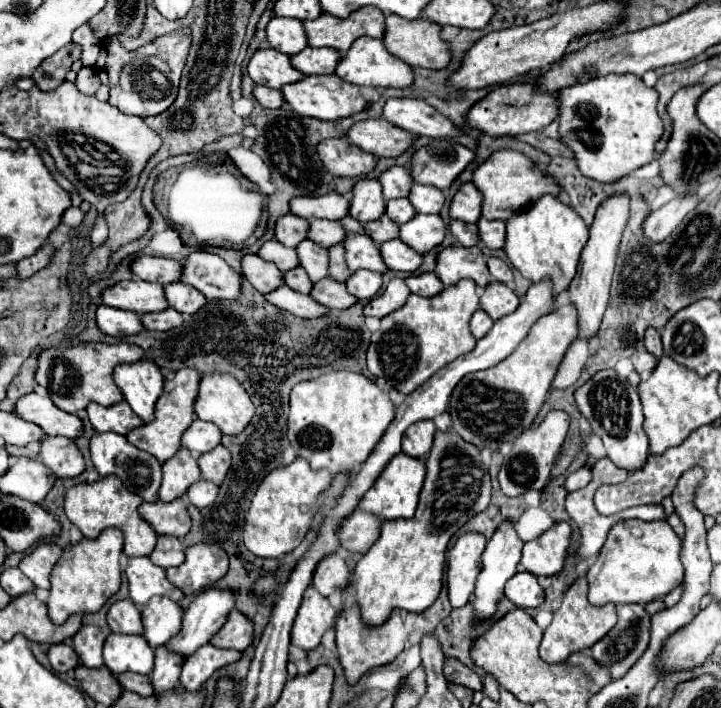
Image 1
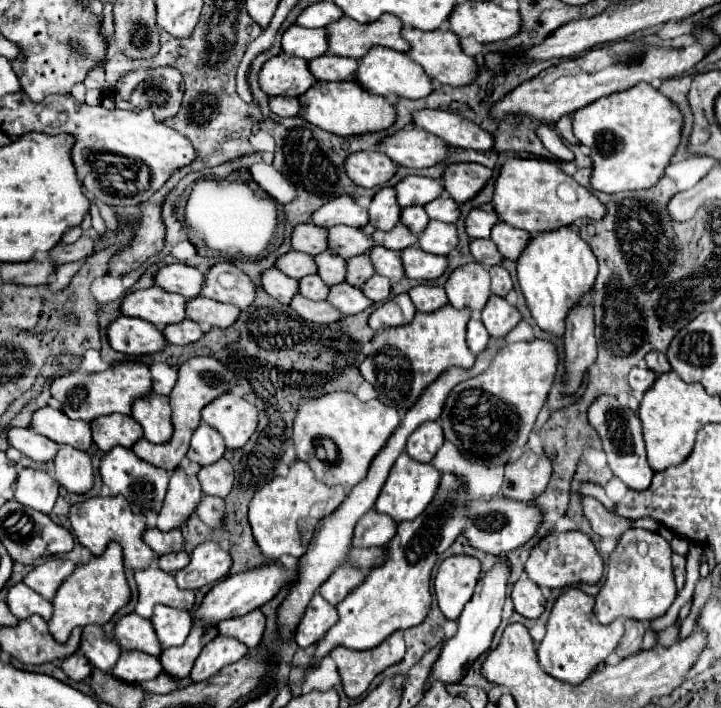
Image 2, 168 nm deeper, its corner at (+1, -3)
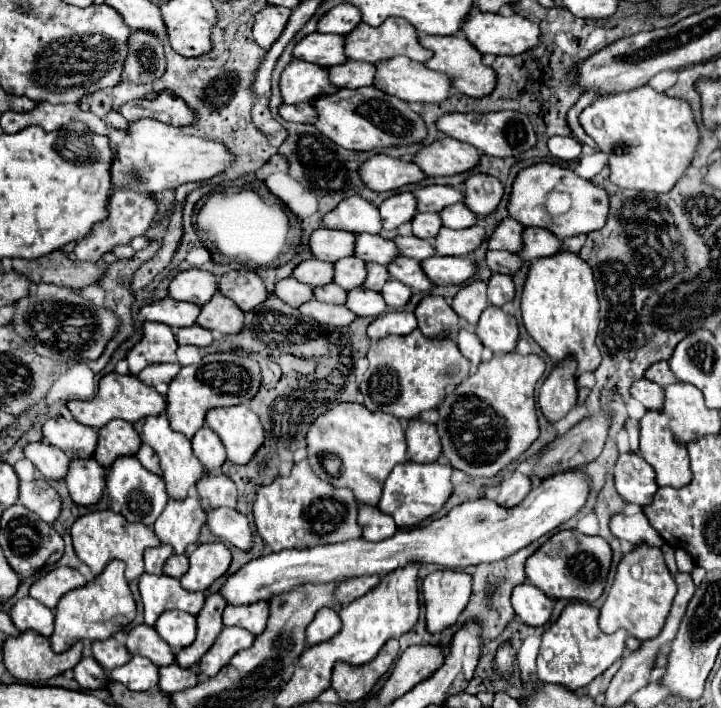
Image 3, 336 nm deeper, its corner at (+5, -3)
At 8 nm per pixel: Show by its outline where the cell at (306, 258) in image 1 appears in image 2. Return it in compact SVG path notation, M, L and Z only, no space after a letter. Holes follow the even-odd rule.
M322 252L322 256L314 258L318 264L318 274L322 276L322 280L326 280L326 284L336 286L342 284L346 278L346 260L342 256L338 256L336 252Z

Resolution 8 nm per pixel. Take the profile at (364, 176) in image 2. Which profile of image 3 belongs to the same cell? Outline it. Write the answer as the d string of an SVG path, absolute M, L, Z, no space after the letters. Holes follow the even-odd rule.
M374 154L368 158L362 168L358 168L358 176L362 176L364 186L374 192L398 190L406 184L418 184L424 178L416 164L386 154Z

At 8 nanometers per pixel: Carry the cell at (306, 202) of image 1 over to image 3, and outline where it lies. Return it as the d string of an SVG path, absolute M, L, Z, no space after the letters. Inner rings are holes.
M350 196L342 200L342 204L338 204L334 212L328 212L322 220L326 228L348 230L348 232L378 234L382 230L378 208L360 196Z

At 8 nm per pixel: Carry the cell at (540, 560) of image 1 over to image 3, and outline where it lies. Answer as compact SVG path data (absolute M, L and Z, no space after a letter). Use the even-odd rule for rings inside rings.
M576 530L556 532L526 560L526 578L550 598L594 602L602 596L612 550L600 536L586 536Z

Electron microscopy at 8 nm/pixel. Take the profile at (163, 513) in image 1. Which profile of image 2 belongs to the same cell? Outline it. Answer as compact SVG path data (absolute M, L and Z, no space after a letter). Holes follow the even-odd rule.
M148 528L144 542L154 550L156 556L164 556L170 552L182 550L182 532L158 532L158 528Z

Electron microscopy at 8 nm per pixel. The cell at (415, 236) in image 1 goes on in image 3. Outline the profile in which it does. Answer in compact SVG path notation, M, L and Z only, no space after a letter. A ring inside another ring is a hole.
M480 224L464 228L464 230L452 230L442 226L438 236L430 242L434 244L438 256L466 256L474 248L478 248L484 238L486 234Z

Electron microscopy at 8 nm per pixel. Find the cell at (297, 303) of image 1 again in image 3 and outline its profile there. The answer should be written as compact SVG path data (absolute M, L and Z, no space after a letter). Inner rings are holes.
M308 300L306 304L302 304L302 308L298 308L304 316L314 318L318 324L324 326L348 326L356 314L350 312L346 306L336 306L336 304L326 304L326 302L318 302L318 300Z

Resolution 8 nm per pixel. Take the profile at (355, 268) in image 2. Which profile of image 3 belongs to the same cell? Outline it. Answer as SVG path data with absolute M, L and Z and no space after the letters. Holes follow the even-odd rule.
M366 262L366 280L364 280L364 288L370 288L370 290L378 290L382 288L382 284L390 278L386 266L382 264L370 264Z

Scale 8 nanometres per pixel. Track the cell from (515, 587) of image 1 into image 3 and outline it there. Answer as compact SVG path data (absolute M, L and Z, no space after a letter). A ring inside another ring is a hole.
M524 582L512 590L512 608L516 616L528 626L544 626L552 614L552 598L546 598L544 592Z

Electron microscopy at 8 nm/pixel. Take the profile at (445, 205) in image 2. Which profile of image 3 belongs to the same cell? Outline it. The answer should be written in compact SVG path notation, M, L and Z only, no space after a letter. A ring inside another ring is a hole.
M462 202L452 204L450 208L446 208L446 210L438 212L438 214L442 216L442 226L446 226L446 228L460 230L460 228L468 228L468 226L474 226L476 224L474 212L470 212L466 208L466 204L462 204Z

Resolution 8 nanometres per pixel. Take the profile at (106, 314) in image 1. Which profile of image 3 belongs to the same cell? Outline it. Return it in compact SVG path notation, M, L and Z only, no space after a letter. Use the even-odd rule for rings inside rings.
M144 322L140 342L134 344L126 356L130 372L138 374L148 364L176 362L176 348L178 342L172 328L158 322Z

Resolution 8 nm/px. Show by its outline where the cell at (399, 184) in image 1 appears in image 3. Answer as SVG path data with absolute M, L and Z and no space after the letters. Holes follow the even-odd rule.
M418 186L414 190L418 200L418 210L422 212L440 212L442 208L462 202L462 192L454 186Z

